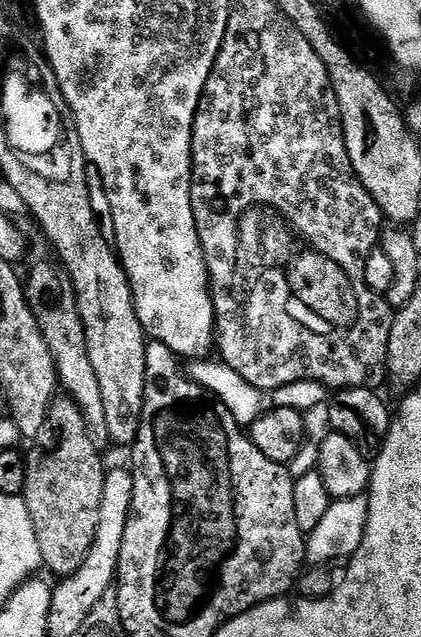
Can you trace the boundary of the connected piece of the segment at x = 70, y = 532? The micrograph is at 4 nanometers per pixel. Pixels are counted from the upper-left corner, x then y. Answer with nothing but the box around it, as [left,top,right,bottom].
[21,395,108,578]

